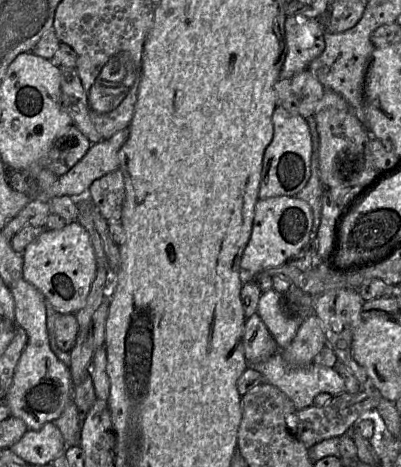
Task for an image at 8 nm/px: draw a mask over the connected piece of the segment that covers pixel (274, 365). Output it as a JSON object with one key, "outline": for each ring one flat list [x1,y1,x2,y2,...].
{"outline":[[279,351,268,360,257,364,249,364,249,367,260,372,267,384,271,384,281,390,291,400,297,411,314,405,315,397,322,392,332,396,346,392,345,381,334,367,326,367,315,363,303,367,289,366]]}

